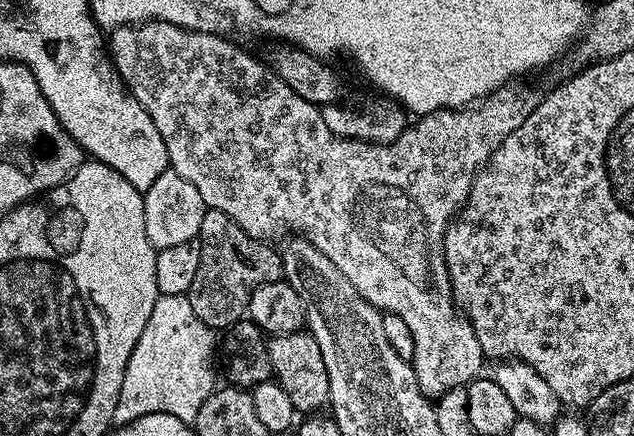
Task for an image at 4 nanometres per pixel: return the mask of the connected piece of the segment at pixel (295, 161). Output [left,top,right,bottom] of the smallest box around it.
[109,21,541,399]

